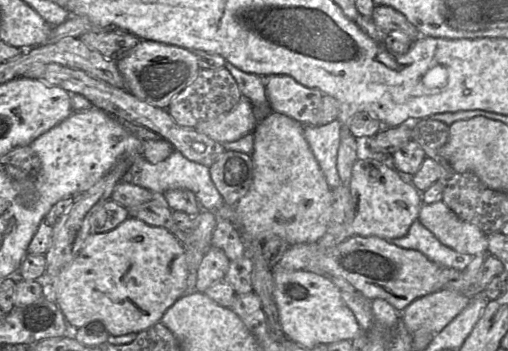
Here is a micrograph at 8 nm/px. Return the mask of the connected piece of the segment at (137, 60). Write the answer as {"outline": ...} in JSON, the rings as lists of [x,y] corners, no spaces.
{"outline":[[[141,40],[133,52],[117,62],[125,89],[138,99],[161,109],[168,109],[173,98],[194,81],[200,66],[196,54],[186,48]]]}

